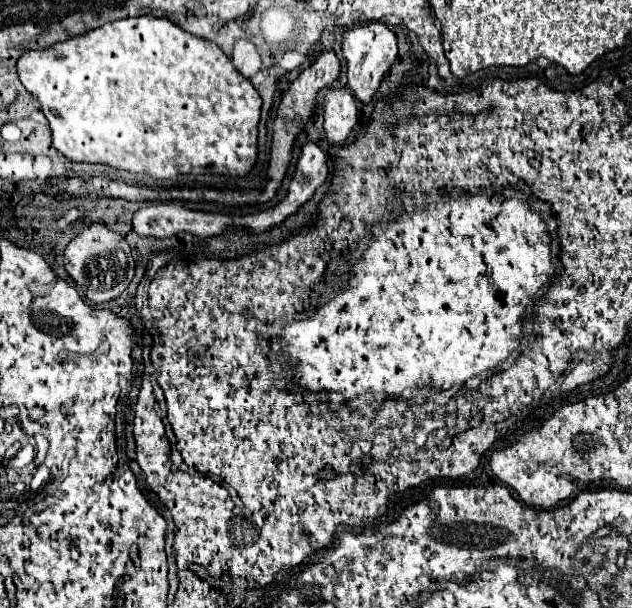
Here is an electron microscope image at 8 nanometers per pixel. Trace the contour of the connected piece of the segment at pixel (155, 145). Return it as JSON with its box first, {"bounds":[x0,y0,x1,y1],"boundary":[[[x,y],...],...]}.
{"bounds":[18,16,262,180],"boundary":[[[138,16],[138,18],[126,18],[118,22],[110,22],[98,30],[92,30],[90,34],[74,36],[66,42],[58,42],[46,50],[32,50],[22,54],[18,60],[18,76],[24,88],[34,94],[40,104],[42,112],[50,122],[54,148],[64,154],[72,162],[90,162],[90,164],[108,164],[112,168],[120,168],[132,174],[148,174],[156,180],[174,178],[178,174],[226,174],[226,176],[246,176],[258,160],[258,122],[260,122],[260,108],[262,98],[254,90],[252,82],[246,80],[232,64],[232,60],[210,40],[192,36],[178,28],[176,24],[168,22],[166,18],[156,16]]]}

